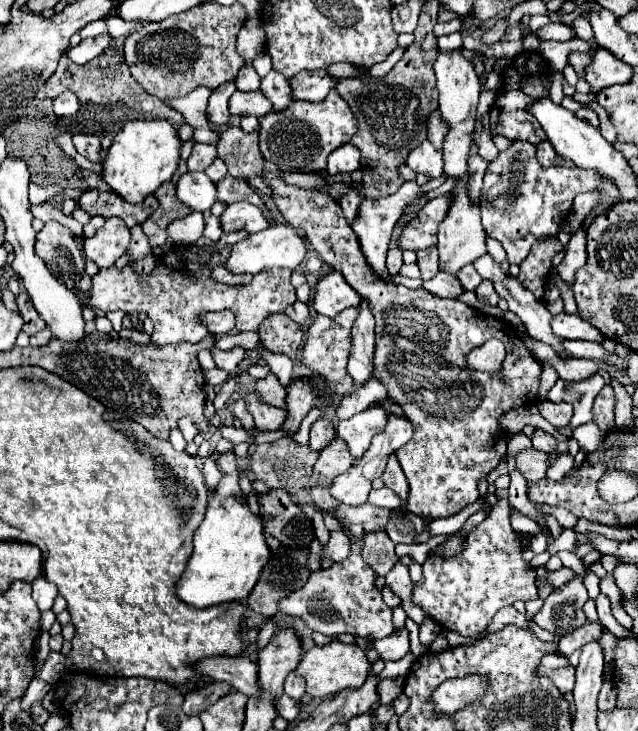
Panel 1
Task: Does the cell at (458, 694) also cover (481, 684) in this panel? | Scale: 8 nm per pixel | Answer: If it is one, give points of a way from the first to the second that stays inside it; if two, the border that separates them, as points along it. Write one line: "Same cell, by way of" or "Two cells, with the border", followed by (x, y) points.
Same cell, by way of (467, 687)

